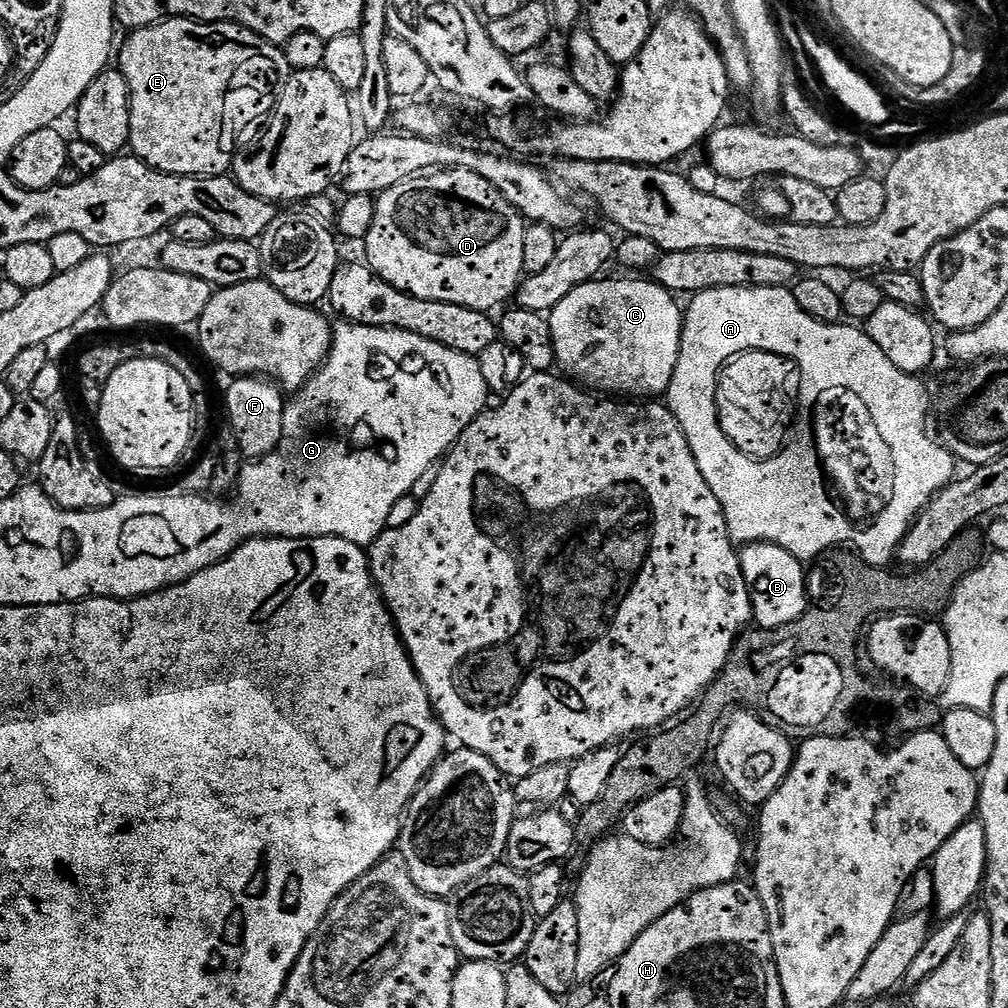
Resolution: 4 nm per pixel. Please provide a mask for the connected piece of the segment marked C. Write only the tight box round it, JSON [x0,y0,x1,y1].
[550,279,684,398]

